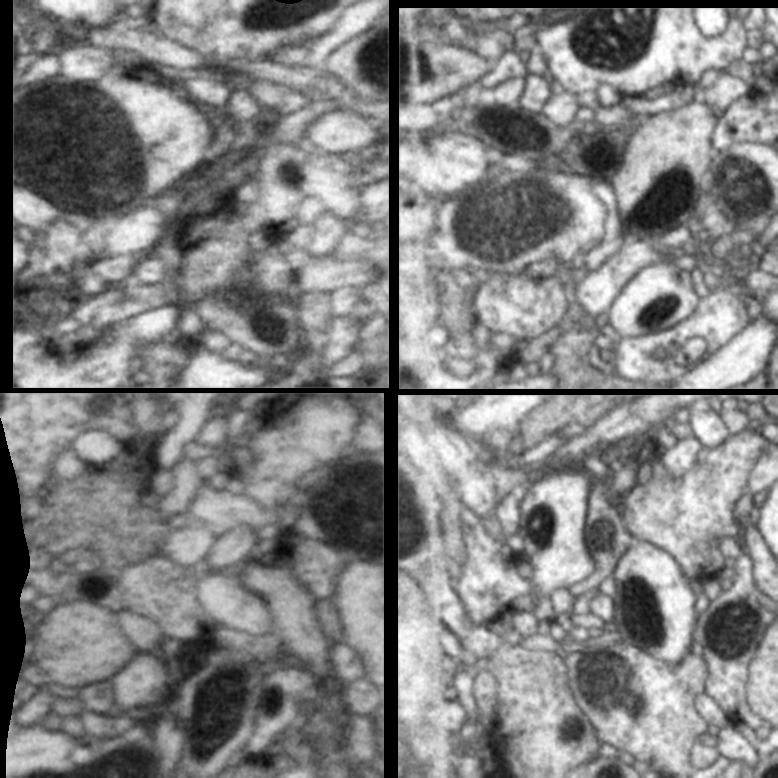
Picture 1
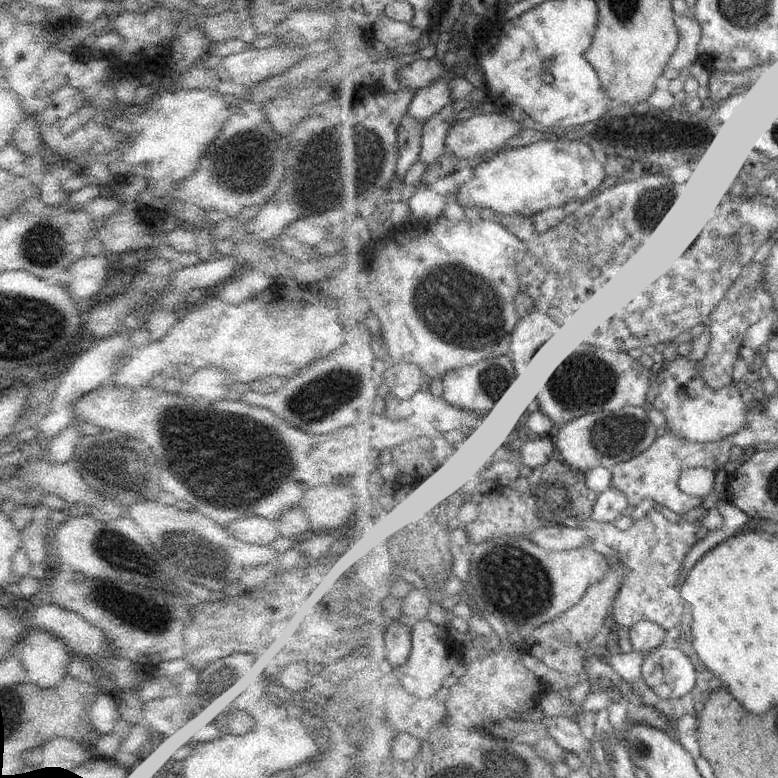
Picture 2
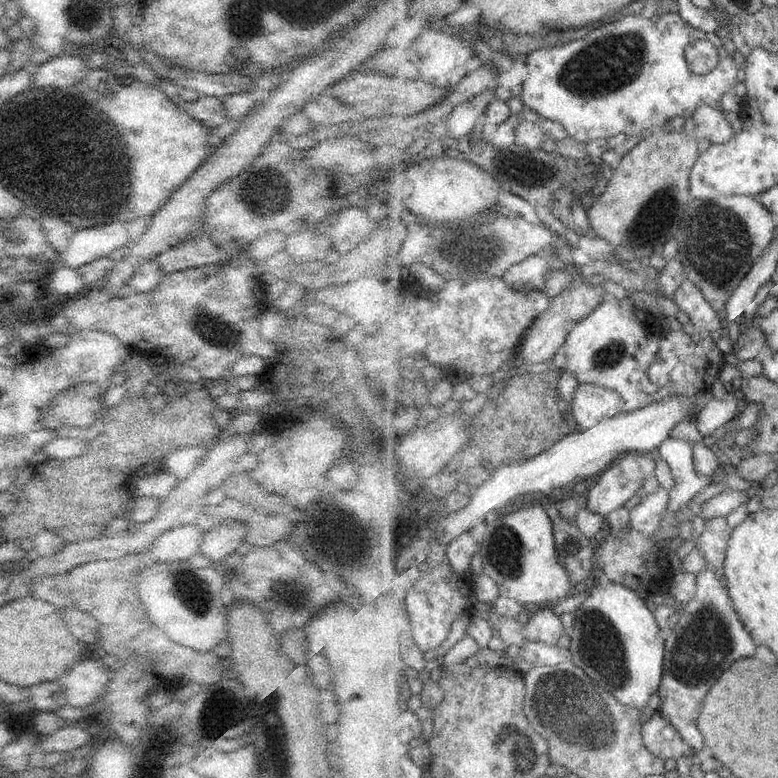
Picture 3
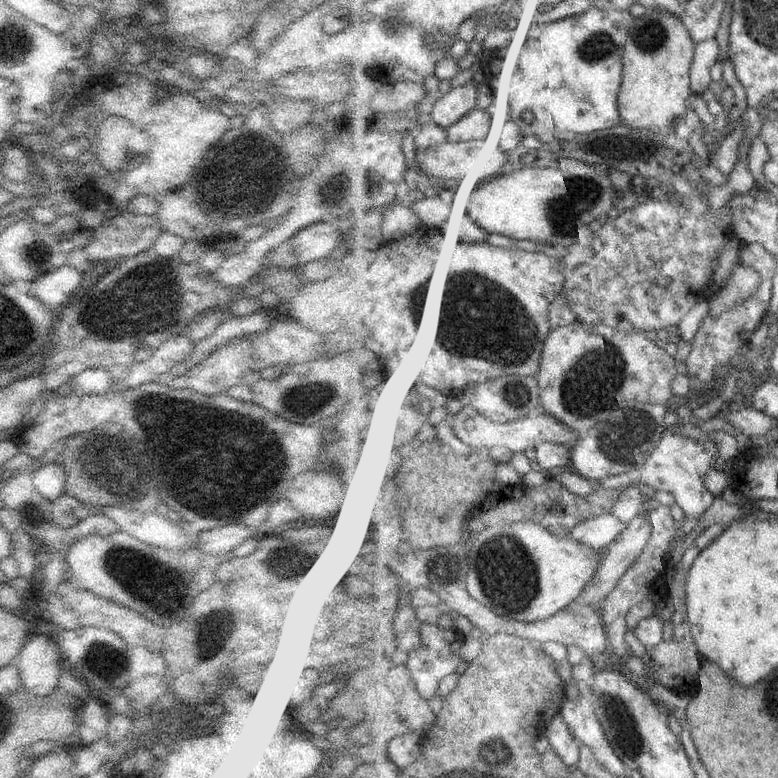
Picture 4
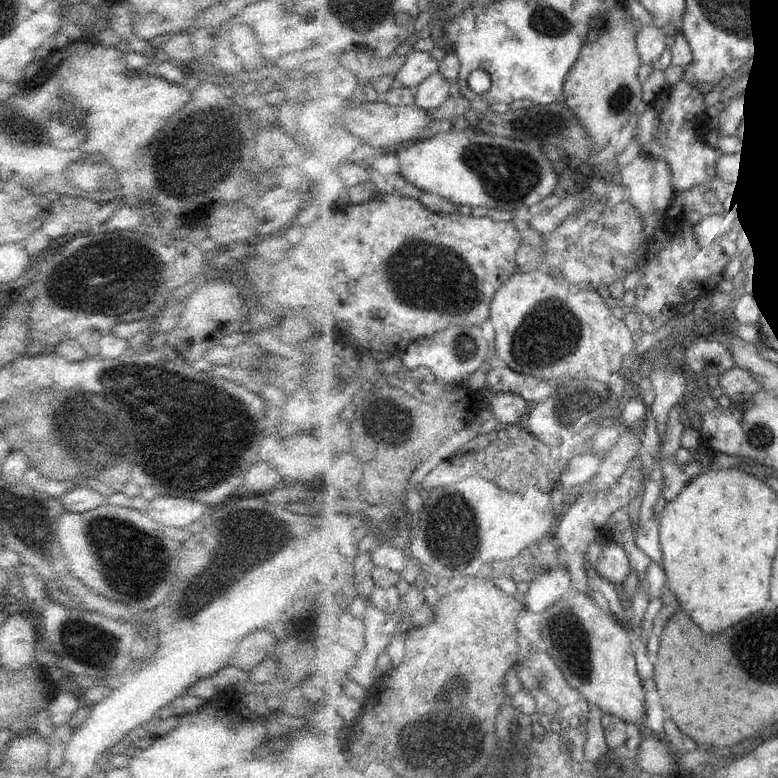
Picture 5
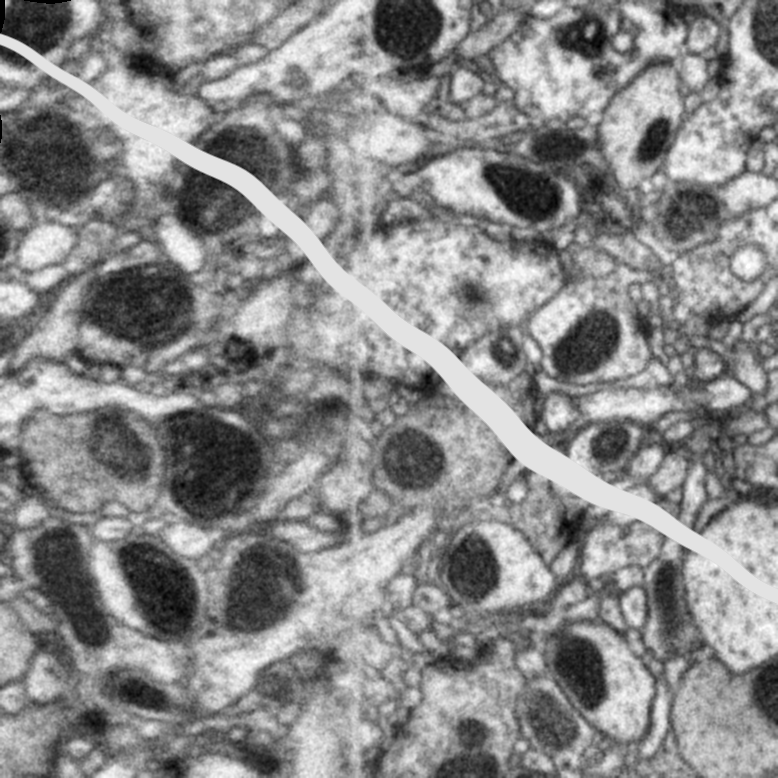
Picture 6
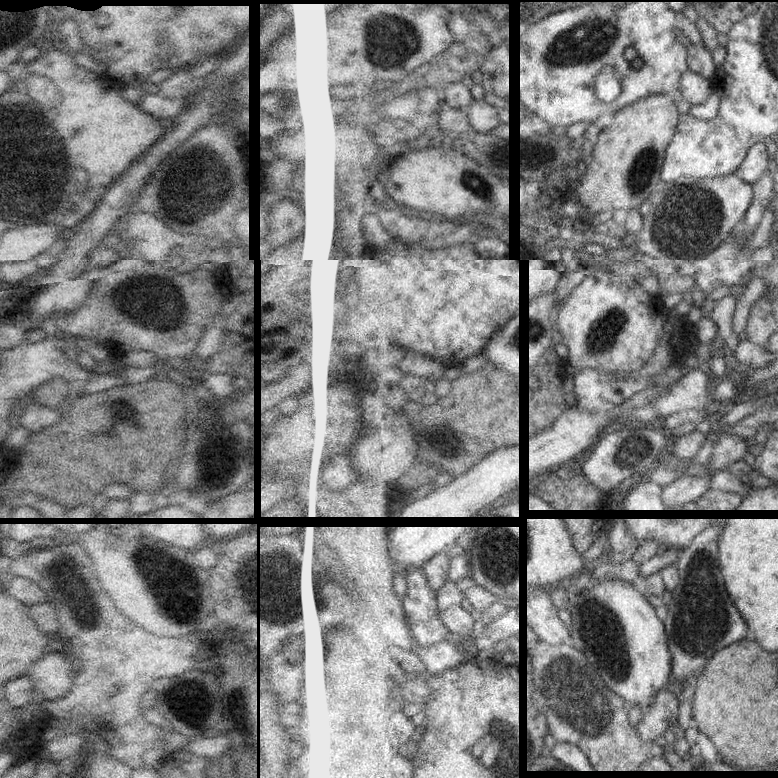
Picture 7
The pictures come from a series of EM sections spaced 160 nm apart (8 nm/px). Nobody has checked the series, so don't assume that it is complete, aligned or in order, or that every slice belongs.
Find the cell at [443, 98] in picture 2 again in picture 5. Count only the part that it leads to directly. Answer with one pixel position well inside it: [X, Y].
[419, 66]

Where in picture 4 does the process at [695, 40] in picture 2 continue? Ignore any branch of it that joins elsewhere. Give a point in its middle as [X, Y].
[707, 53]

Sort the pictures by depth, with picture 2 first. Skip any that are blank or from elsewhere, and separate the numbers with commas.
2, 4, 5, 6, 7, 3, 1

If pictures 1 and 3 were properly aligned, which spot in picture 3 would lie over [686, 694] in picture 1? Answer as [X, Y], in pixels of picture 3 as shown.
[641, 721]

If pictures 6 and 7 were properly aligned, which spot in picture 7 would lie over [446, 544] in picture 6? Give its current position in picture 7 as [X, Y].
[478, 538]

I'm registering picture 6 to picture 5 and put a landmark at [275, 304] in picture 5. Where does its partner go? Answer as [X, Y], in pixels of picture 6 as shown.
[305, 339]

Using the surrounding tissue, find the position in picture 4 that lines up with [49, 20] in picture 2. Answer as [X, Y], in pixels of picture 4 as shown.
[52, 36]

